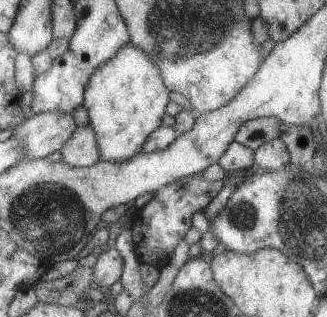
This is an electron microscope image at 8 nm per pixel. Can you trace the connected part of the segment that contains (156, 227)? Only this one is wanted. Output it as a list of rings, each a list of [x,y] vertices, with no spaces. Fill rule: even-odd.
[[[198,174],[184,184],[172,181],[168,186],[164,185],[156,189],[152,193],[152,198],[131,216],[134,254],[139,262],[151,264],[158,269],[162,268],[168,262],[176,244],[191,227],[192,214],[203,211],[208,202],[218,194],[220,188],[222,188],[222,180],[208,181]]]

